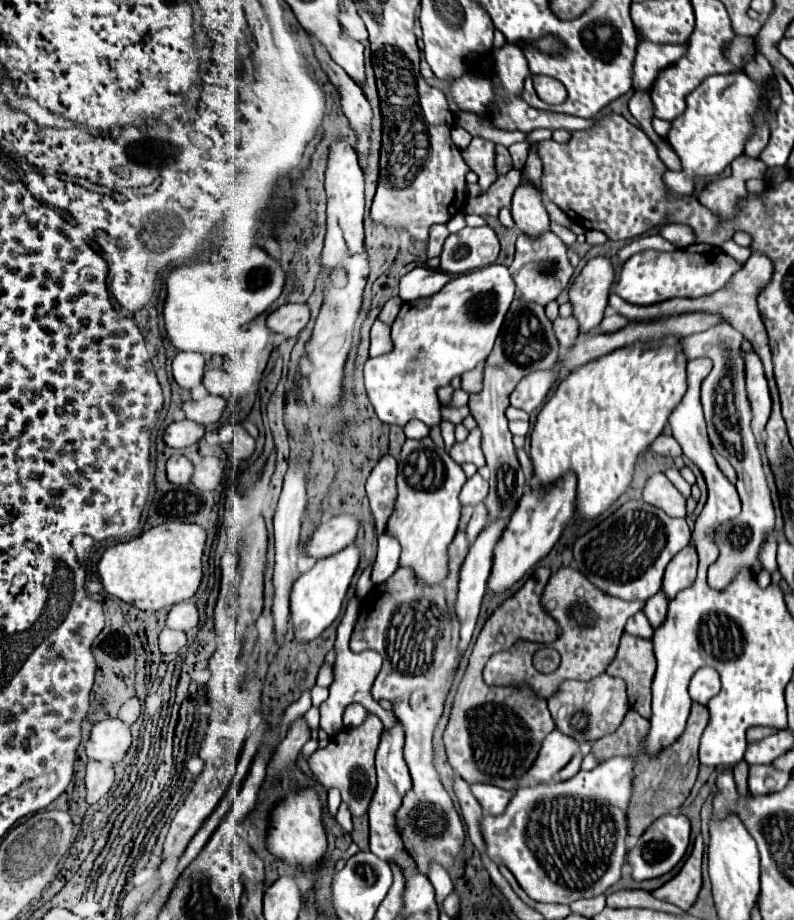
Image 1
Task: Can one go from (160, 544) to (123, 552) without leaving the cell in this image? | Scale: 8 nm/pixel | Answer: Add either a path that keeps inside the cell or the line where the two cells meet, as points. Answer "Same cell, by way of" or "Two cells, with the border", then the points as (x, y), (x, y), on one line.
Same cell, by way of (142, 555)

